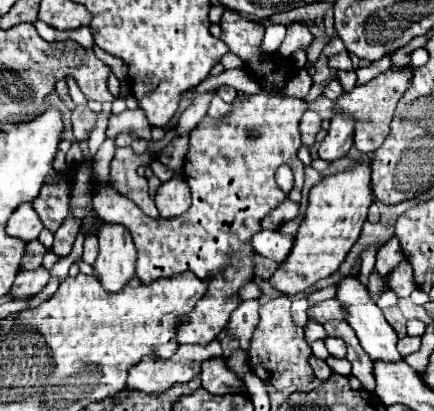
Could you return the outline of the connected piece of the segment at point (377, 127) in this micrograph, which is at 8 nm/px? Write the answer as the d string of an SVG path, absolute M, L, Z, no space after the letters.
M412 68L382 72L376 78L372 78L368 84L356 86L352 92L342 94L342 98L338 98L338 102L334 104L336 114L340 114L340 112L352 114L352 118L354 118L354 146L360 152L372 154L374 150L378 150L378 146L382 146L382 142L386 140L386 136L390 132L392 112L394 112L400 96L408 90L412 74L414 74Z

